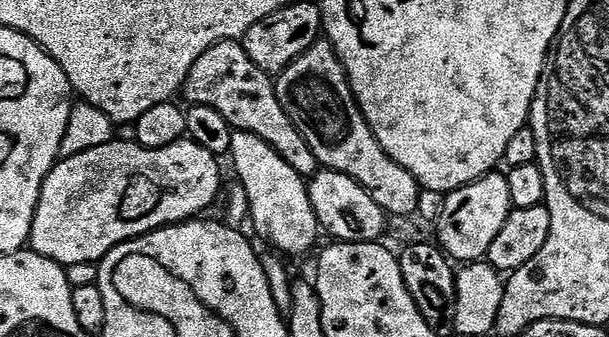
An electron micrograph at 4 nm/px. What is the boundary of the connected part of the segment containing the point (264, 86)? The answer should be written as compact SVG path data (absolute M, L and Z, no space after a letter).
M222 40L209 46L209 50L193 62L181 96L188 100L188 105L200 104L217 110L234 131L248 132L273 146L273 150L277 150L299 176L310 178L320 171L321 165L313 150L309 150L305 138L301 138L297 126L289 122L285 110L281 110L281 102L277 102L275 80L255 65L240 41Z

